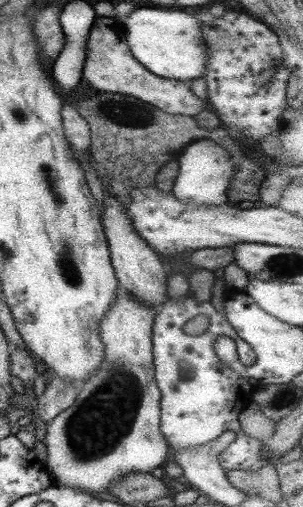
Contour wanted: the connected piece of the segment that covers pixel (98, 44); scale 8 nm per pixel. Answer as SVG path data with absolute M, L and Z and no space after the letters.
M97 16L88 36L85 62L82 69L84 81L98 91L135 97L164 113L193 117L209 108L207 101L200 100L192 94L188 82L158 78L140 64L129 50L122 23L115 18Z

